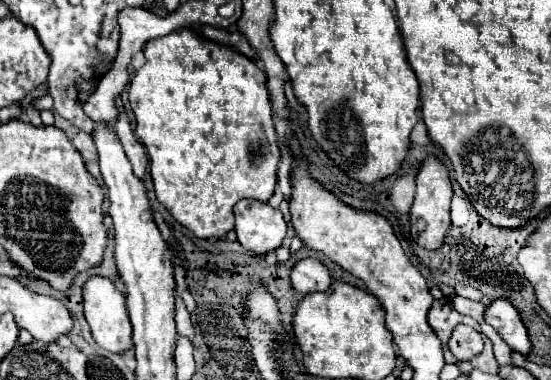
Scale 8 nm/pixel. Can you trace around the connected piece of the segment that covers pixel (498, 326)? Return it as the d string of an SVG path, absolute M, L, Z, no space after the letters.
M493 300L491 306L487 306L485 310L485 322L497 330L497 334L509 344L513 352L519 352L523 356L531 352L531 338L527 334L527 326L521 322L517 308L509 300Z

